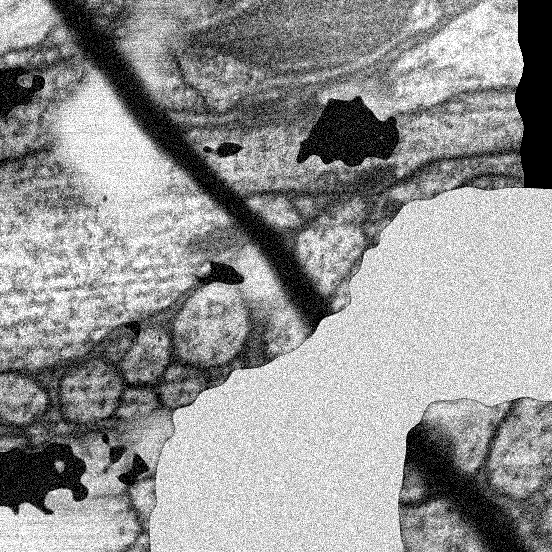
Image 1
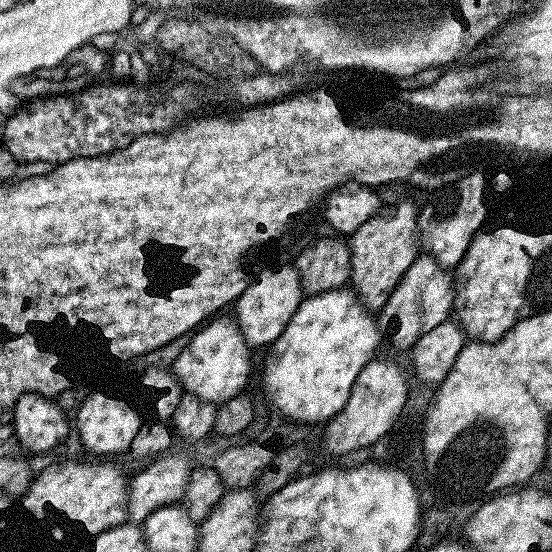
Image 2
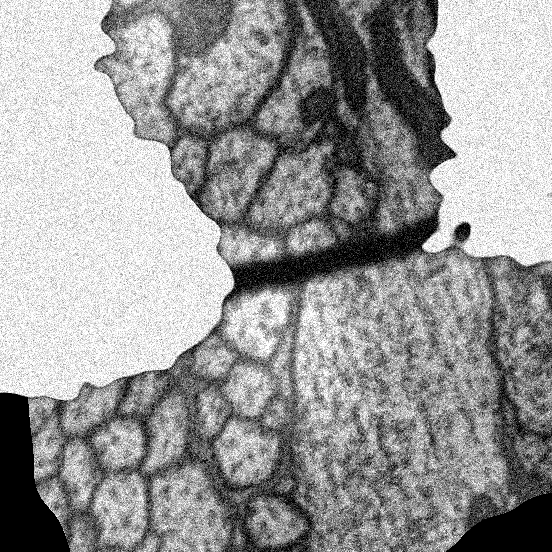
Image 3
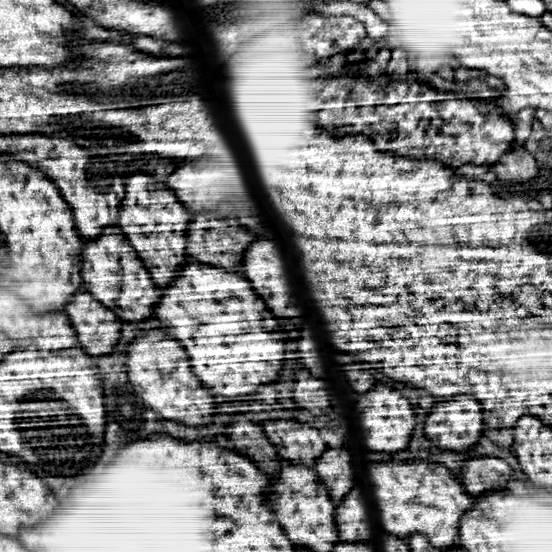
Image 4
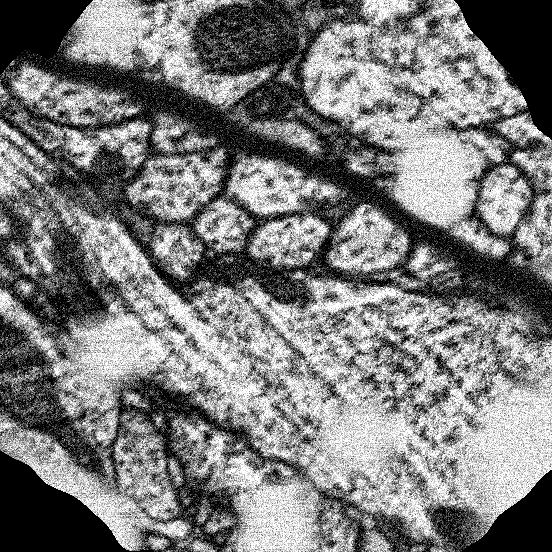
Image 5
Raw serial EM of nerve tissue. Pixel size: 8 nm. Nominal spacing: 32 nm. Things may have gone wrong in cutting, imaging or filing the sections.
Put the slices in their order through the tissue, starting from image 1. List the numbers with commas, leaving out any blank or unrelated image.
1, 5, 4, 2, 3

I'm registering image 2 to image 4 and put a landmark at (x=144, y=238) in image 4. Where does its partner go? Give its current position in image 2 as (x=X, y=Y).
(x=395, y=260)

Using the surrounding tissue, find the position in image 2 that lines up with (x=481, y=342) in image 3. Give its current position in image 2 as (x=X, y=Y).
(x=112, y=164)

